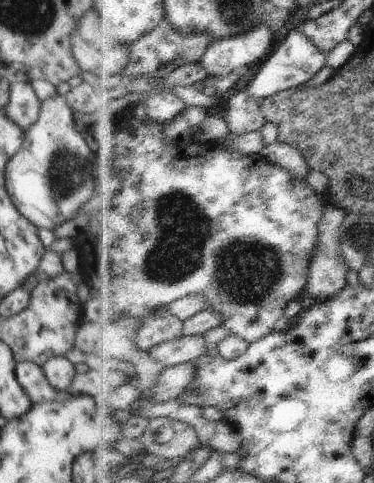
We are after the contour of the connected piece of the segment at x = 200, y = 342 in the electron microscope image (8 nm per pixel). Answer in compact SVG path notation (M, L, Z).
M204 335L178 338L161 343L148 351L149 355L166 367L182 365L210 354Z

